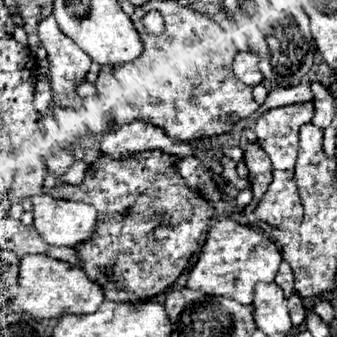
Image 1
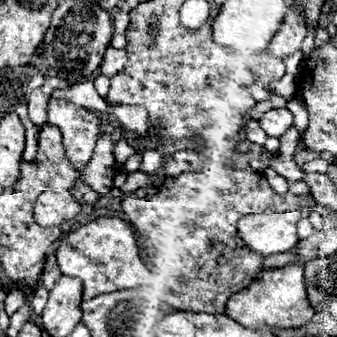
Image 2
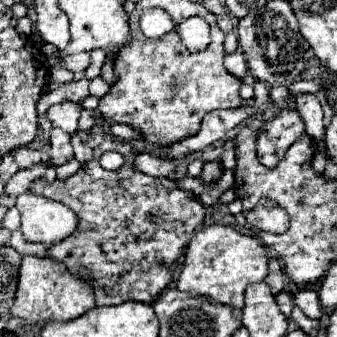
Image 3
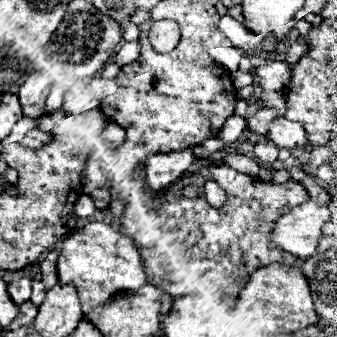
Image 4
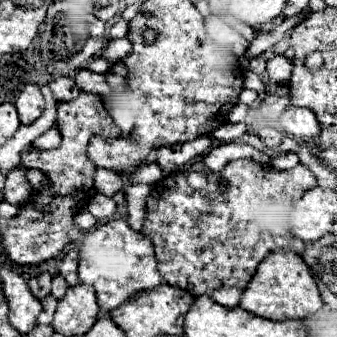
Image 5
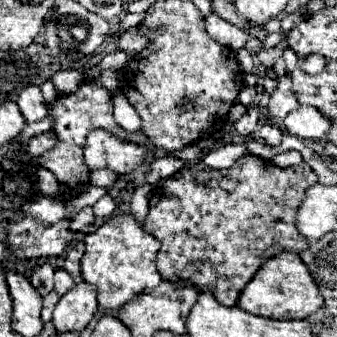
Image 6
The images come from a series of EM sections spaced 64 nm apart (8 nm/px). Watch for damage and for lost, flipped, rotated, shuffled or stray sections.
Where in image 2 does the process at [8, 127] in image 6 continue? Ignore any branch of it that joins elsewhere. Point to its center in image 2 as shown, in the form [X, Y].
[3, 152]

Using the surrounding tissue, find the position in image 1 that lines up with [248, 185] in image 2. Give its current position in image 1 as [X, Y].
[104, 173]

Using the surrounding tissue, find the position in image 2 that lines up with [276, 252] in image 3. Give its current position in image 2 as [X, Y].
[51, 244]

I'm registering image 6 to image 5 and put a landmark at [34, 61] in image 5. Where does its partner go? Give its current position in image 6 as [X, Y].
[34, 61]

